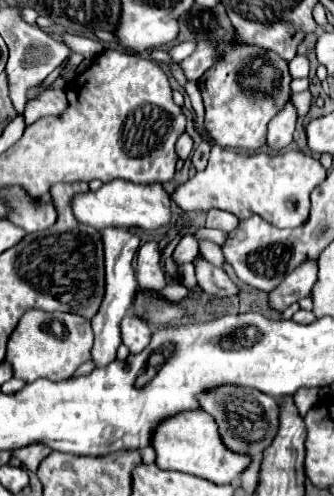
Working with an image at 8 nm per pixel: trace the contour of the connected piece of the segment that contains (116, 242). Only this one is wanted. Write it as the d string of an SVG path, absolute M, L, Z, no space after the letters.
M105 228L103 230L103 244L105 244L105 300L101 304L101 310L93 318L91 326L95 332L95 344L93 344L93 360L97 366L105 366L111 360L115 360L117 348L121 344L121 334L119 334L119 322L121 318L131 310L133 296L135 296L135 270L131 266L133 256L139 248L139 238L135 234L127 234L127 230L115 230L115 228Z

